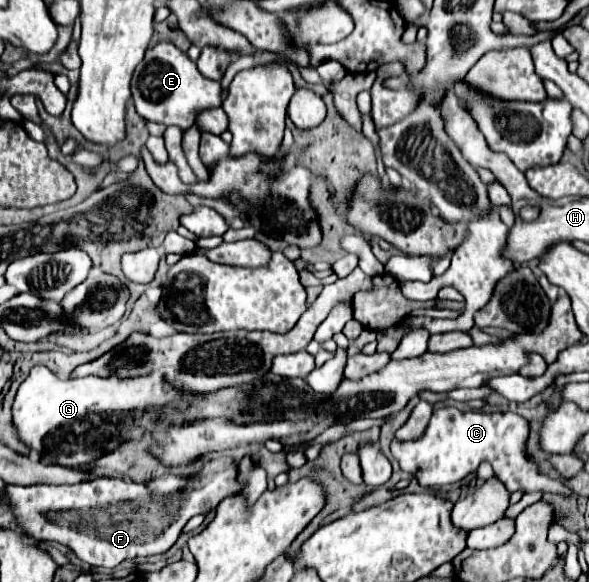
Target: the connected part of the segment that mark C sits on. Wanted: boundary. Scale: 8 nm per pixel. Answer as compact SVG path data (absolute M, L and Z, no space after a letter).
M436 408L430 420L428 430L416 442L394 442L392 454L400 462L402 470L414 474L420 486L442 486L460 482L470 472L476 472L482 460L490 462L500 482L508 492L524 488L526 492L544 490L544 492L566 492L568 488L560 480L548 480L538 474L538 466L526 454L526 442L530 434L530 424L520 414L514 412L481 412L468 410L460 412L458 408Z

